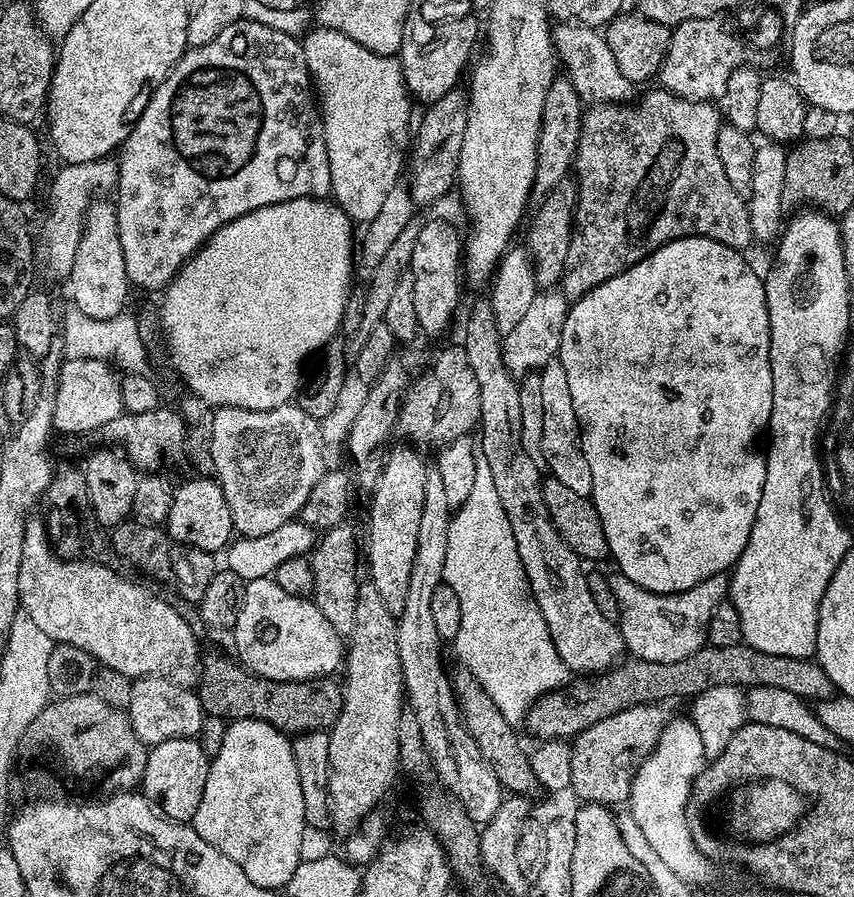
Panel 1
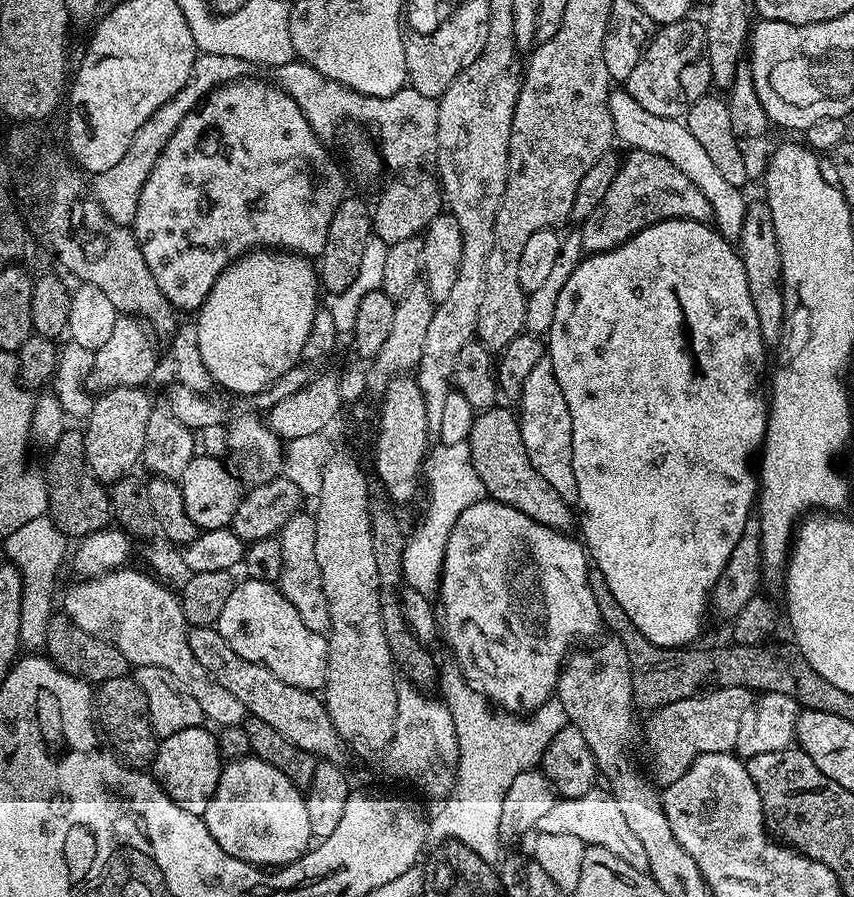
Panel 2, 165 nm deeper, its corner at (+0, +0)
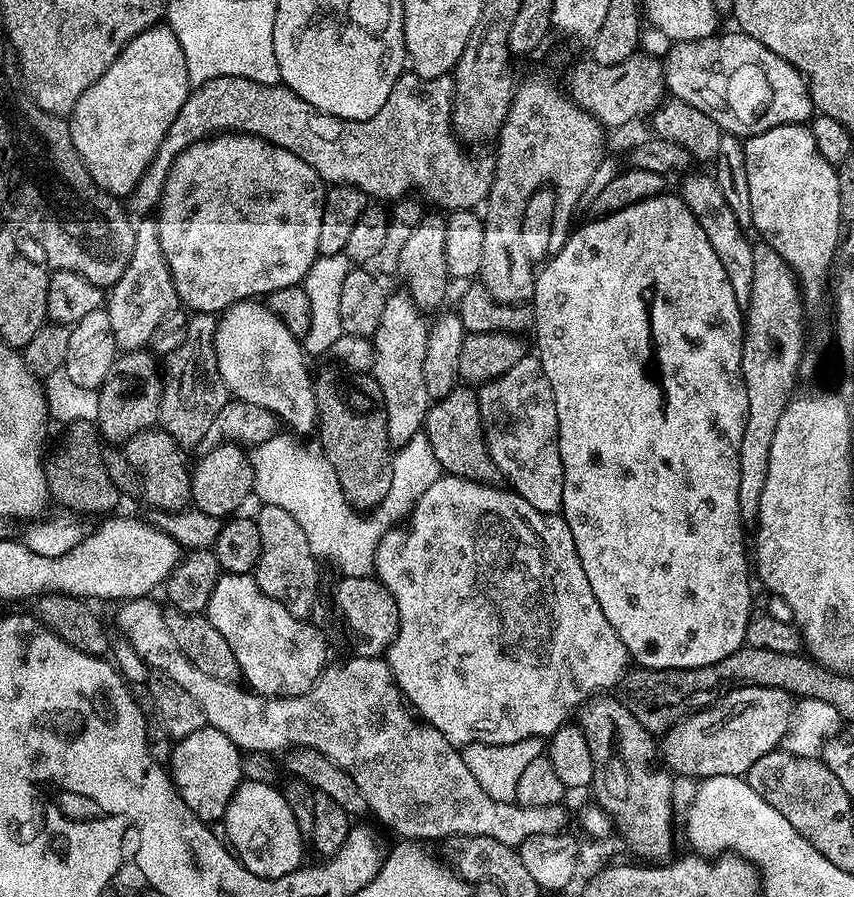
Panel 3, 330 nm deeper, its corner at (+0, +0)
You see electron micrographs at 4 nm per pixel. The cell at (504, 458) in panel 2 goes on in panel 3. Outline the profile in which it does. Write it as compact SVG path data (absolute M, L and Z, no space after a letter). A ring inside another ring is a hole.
M457 386L453 392L435 401L424 418L423 431L428 432L426 443L432 448L441 469L447 475L481 482L491 481L493 479L491 476L497 475L496 465L488 457L488 445L484 443L480 402L477 393L471 387Z

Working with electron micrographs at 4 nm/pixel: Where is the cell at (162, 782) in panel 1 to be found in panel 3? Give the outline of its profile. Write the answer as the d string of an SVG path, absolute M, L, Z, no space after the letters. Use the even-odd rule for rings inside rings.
M207 726L194 730L194 734L186 734L186 738L175 741L171 746L170 775L182 802L186 802L194 815L209 826L215 825L215 820L216 823L223 821L226 806L230 806L230 798L234 798L244 774L240 749L226 738L226 734L222 734L222 730Z

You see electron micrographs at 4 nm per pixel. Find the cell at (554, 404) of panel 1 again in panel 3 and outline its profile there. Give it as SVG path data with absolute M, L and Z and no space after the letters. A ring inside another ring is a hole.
M521 355L519 362L506 370L506 374L494 378L489 384L479 385L480 420L484 423L484 443L488 445L488 457L496 465L497 473L512 483L509 484L511 491L526 498L534 510L556 514L564 507L564 467L560 457L558 410L539 355L531 355Z

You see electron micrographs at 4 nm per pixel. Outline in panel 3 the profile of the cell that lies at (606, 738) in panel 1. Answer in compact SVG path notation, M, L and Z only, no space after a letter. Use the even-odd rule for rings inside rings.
M750 686L749 688L736 688L727 692L715 704L685 716L680 723L670 730L672 736L672 768L673 773L684 778L707 778L709 776L744 776L758 758L767 752L777 751L783 745L789 728L794 723L794 698L789 692L777 688L763 688Z

